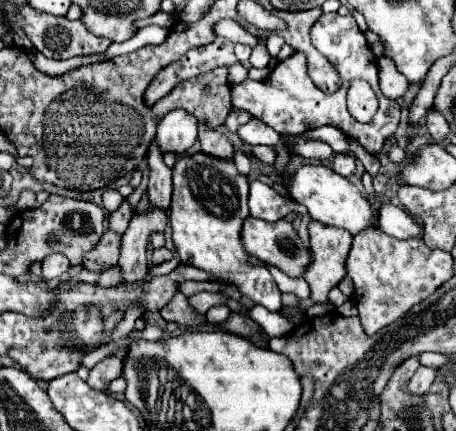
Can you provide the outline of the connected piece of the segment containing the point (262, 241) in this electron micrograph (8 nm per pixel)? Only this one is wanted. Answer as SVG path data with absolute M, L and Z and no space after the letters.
M246 217L244 225L242 225L240 239L242 239L244 249L250 255L262 259L268 265L276 265L280 271L284 271L290 277L302 277L304 269L310 263L308 249L302 245L298 233L292 229L292 223L286 223L284 219L268 223L268 221L262 221L262 219L256 219L256 217Z

